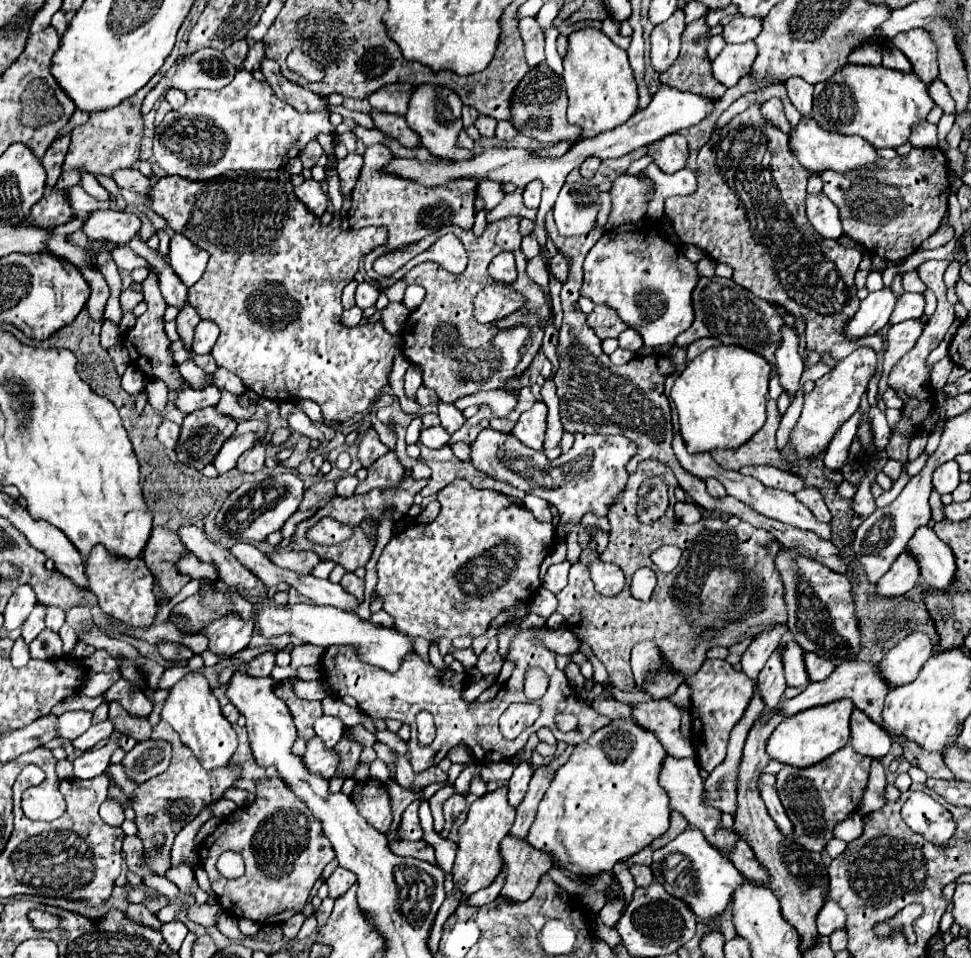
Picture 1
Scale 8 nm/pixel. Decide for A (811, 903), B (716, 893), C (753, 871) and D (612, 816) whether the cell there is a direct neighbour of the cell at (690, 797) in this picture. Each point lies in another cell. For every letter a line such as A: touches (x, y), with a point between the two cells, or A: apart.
A: touches (737, 832)
B: touches (710, 843)
C: touches (733, 849)
D: touches (662, 786)

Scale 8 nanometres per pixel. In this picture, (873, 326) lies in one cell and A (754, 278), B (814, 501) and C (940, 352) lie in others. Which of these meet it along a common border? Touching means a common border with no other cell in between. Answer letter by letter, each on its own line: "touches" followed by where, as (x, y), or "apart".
A: touches (850, 320)
B: apart
C: apart

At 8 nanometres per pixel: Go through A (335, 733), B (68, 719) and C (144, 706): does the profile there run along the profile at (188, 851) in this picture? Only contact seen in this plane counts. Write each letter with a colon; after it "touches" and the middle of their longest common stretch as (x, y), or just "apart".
A: apart
B: apart
C: apart

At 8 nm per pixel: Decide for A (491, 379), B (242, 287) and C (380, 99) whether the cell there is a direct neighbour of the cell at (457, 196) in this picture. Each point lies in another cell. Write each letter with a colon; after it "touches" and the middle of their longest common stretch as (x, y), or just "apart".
A: touches (447, 225)
B: touches (375, 226)
C: apart

